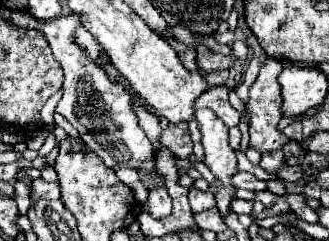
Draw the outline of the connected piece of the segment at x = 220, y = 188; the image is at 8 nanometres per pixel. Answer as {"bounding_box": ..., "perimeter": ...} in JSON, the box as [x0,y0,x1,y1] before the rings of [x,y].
{"bounding_box":[196,109,238,215],"perimeter":[[[198,109],[196,119],[202,133],[204,163],[220,181],[218,185],[212,185],[212,191],[216,191],[216,205],[224,215],[228,213],[230,199],[234,197],[230,177],[238,171],[236,155],[228,145],[228,127],[212,109]]]}

